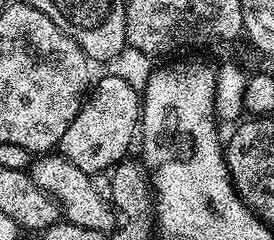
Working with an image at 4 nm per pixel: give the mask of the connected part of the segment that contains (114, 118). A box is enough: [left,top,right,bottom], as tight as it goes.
[59,77,141,175]

